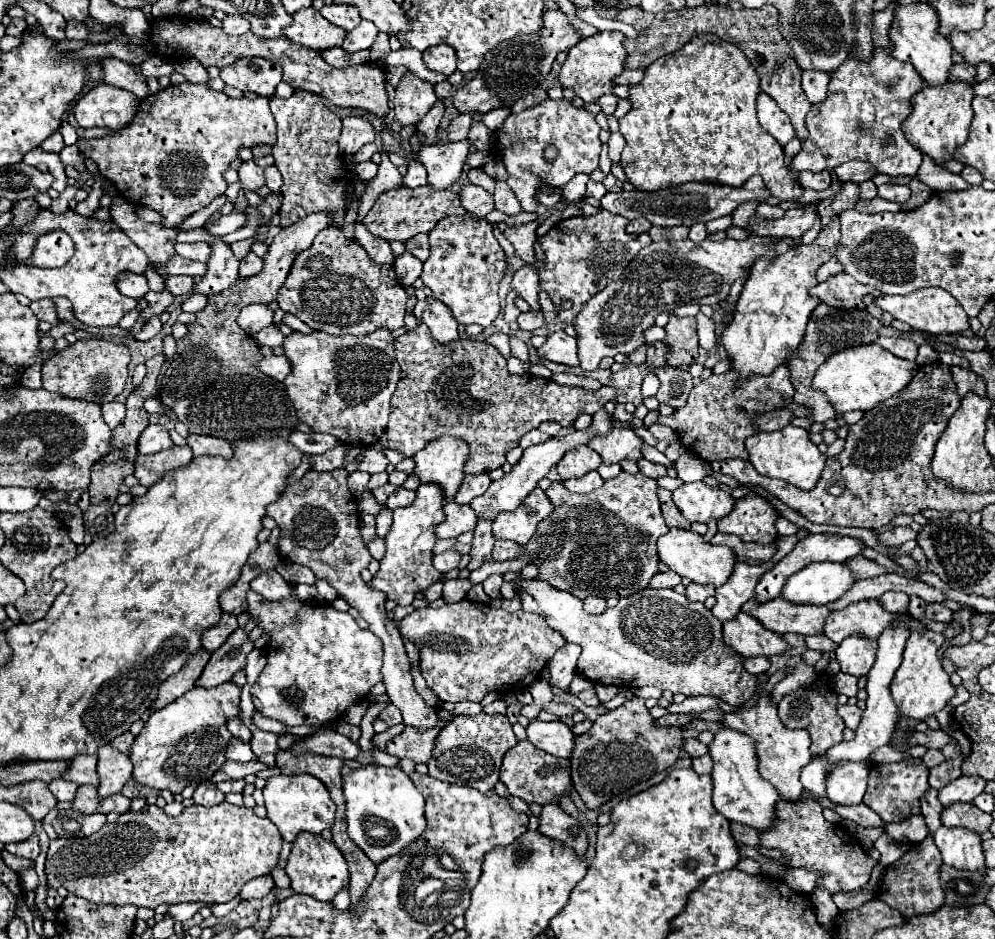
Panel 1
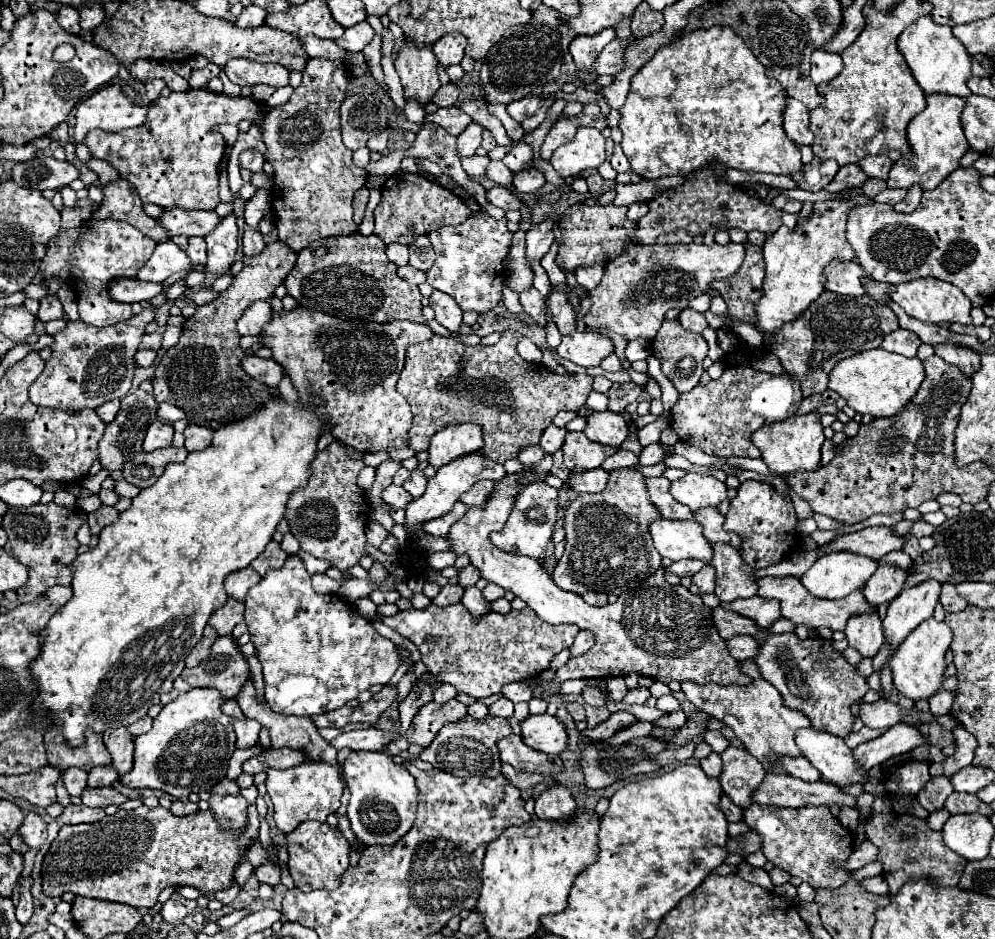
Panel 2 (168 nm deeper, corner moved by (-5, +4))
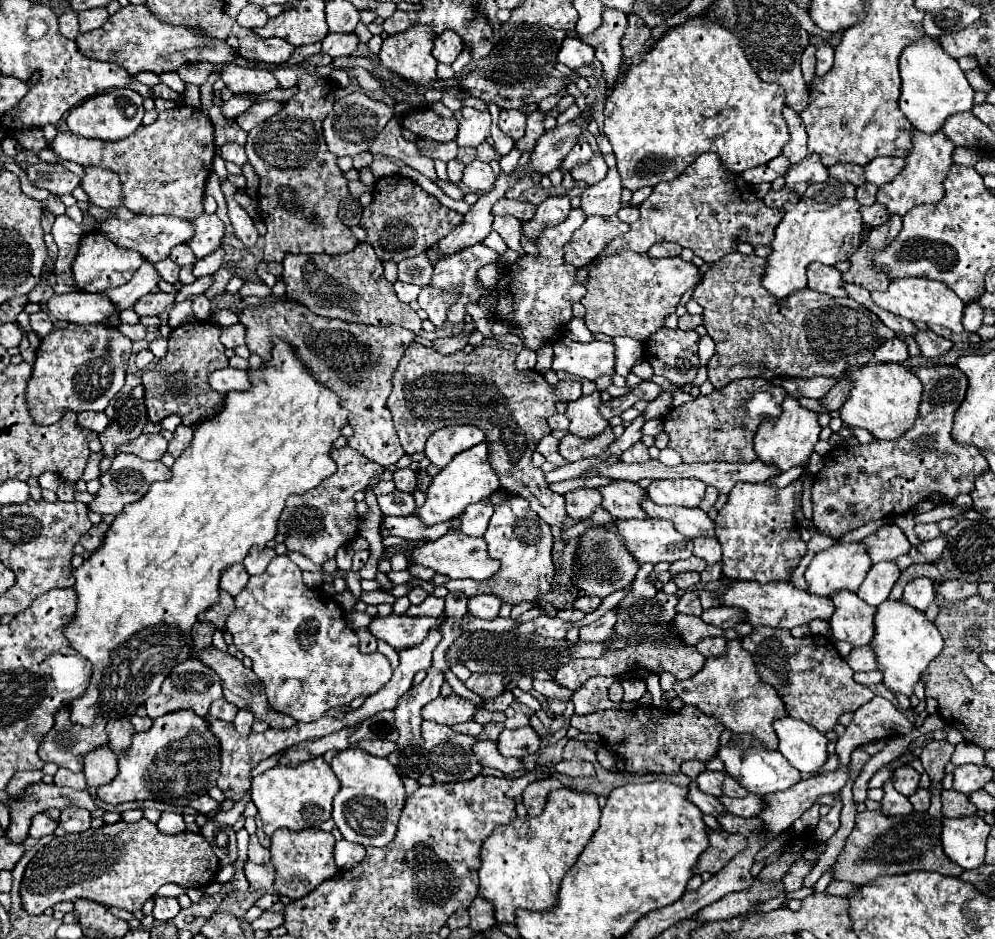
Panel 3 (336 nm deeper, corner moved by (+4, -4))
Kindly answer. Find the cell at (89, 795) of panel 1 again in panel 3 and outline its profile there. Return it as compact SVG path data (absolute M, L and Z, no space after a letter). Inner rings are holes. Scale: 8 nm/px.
M99 747L99 751L93 751L85 759L85 779L87 787L101 787L115 779L117 775L117 759L107 751L107 747Z

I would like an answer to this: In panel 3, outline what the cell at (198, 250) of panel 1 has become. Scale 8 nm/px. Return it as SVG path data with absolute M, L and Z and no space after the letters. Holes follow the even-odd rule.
M177 245L177 247L171 251L169 257L171 257L177 265L181 265L181 267L183 267L183 265L193 265L193 263L197 261L189 245Z

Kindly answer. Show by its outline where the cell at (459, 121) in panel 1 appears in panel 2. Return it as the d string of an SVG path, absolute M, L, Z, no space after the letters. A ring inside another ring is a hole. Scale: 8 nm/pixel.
M446 107L438 109L436 113L428 113L424 117L424 123L436 123L442 129L446 129L450 135L460 135L472 123L472 117L462 113L458 107Z

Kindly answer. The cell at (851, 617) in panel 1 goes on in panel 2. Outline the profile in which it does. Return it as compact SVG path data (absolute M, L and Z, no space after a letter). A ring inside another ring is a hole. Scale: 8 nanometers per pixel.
M762 577L762 579L758 579L756 593L764 599L780 601L780 613L784 619L790 619L796 625L802 623L810 629L828 627L832 631L844 631L848 617L852 617L856 613L866 613L872 609L872 607L868 607L868 601L864 599L862 591L852 591L844 599L820 599L820 597L814 597L812 593L808 593L798 577Z

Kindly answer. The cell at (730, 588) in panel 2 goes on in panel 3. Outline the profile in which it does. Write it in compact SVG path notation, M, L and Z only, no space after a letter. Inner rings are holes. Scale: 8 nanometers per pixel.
M695 539L693 555L701 557L707 565L715 565L721 561L721 545L717 539Z

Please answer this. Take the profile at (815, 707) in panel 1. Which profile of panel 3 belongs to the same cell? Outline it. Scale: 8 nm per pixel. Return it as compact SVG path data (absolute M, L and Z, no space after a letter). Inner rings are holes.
M757 627L751 635L743 637L743 649L751 653L761 681L779 691L787 713L813 725L823 735L835 729L845 711L857 711L859 705L875 697L869 687L853 681L853 669L837 653L835 643L823 635L795 639L783 629Z

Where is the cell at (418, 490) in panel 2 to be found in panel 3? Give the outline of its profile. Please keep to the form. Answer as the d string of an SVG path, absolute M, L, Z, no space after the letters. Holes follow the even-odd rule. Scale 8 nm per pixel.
M407 467L407 469L397 469L393 473L393 481L395 481L395 487L399 491L405 491L405 493L413 493L415 487L417 487L417 479L415 479L415 473Z

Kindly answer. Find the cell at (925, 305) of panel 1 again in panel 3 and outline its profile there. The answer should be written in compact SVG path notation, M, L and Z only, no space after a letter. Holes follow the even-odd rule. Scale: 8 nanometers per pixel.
M927 277L897 279L897 281L891 281L891 285L885 293L871 293L871 299L879 307L883 307L895 315L901 315L909 321L923 321L927 325L941 325L941 327L951 329L953 333L963 331L961 319L963 319L965 303L947 285L943 285L939 281L931 281Z

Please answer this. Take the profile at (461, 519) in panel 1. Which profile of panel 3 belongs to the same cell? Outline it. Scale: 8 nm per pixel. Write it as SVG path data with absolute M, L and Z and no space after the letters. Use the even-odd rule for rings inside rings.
M417 515L409 517L385 517L383 525L389 529L391 535L411 539L411 541L437 541L441 535L445 535L451 527L451 521L443 521L439 525L425 525Z

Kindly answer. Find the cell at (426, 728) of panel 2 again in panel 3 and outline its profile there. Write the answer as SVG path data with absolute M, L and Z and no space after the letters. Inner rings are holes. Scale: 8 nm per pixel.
M453 693L451 697L437 697L435 701L427 703L421 709L421 717L433 719L445 725L455 725L455 723L469 721L473 717L473 711L475 711L475 705L471 701Z

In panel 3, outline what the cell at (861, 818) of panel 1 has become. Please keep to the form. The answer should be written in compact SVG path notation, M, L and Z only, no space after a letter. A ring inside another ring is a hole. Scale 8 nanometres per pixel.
M749 793L743 799L731 799L731 797L721 795L719 801L725 805L725 809L731 815L737 815L737 817L755 817L759 815L759 811L765 809L765 797L757 793Z

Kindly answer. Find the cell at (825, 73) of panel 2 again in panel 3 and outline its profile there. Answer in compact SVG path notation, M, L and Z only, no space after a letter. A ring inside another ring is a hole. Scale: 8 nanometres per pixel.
M821 43L817 47L817 67L815 67L815 75L823 77L829 69L833 67L833 47L827 43Z

